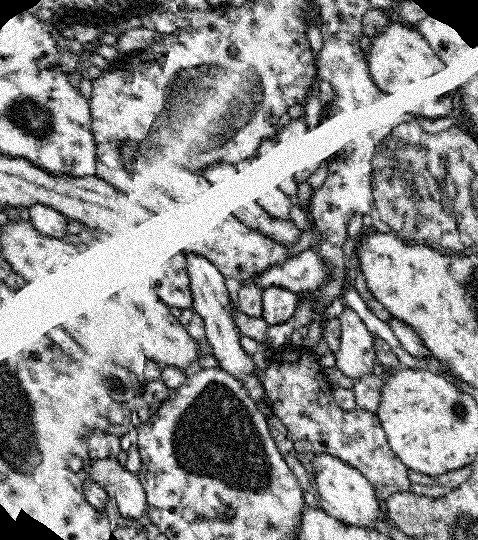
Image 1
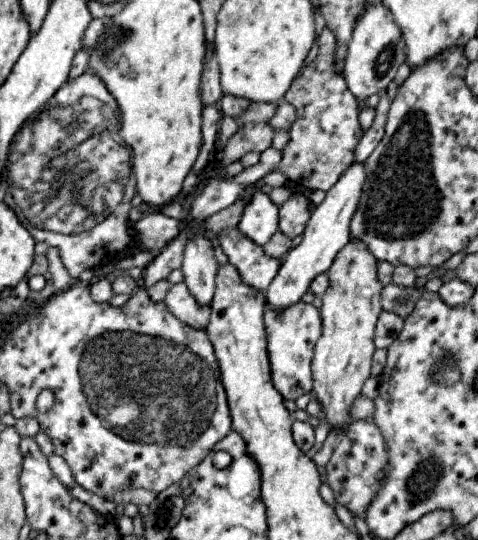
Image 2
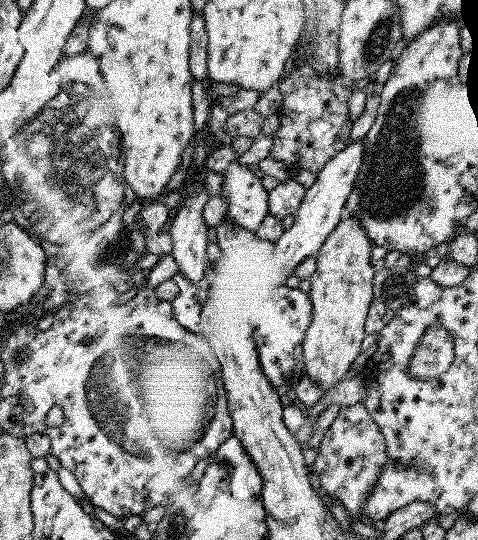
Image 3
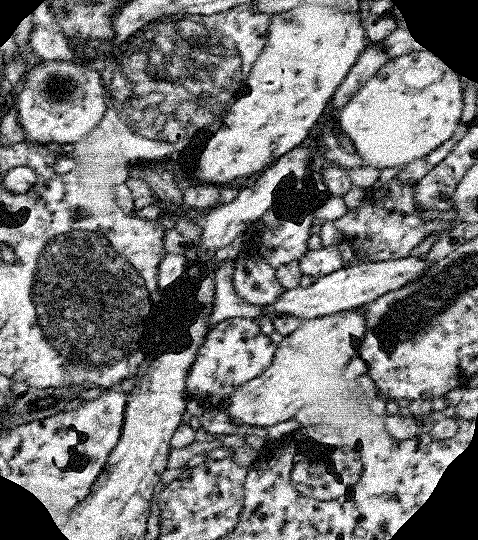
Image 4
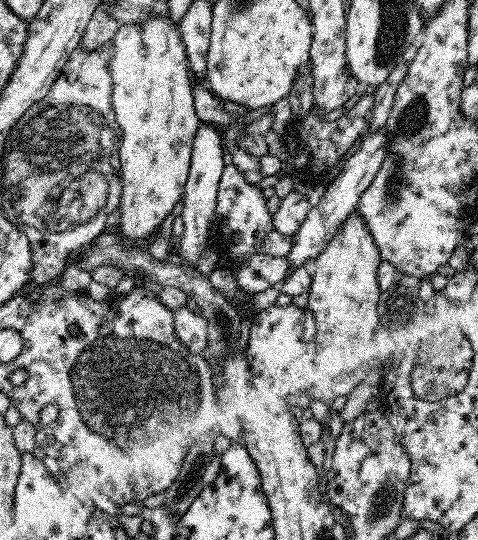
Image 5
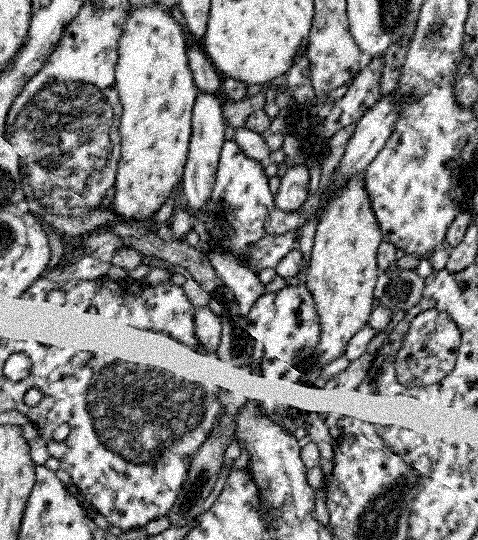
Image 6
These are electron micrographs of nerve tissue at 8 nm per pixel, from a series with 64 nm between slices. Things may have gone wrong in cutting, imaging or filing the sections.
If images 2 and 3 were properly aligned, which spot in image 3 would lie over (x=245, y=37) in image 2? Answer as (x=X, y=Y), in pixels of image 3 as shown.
(x=235, y=22)

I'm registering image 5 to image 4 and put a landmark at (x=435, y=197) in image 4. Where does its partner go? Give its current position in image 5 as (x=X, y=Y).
(x=335, y=91)

